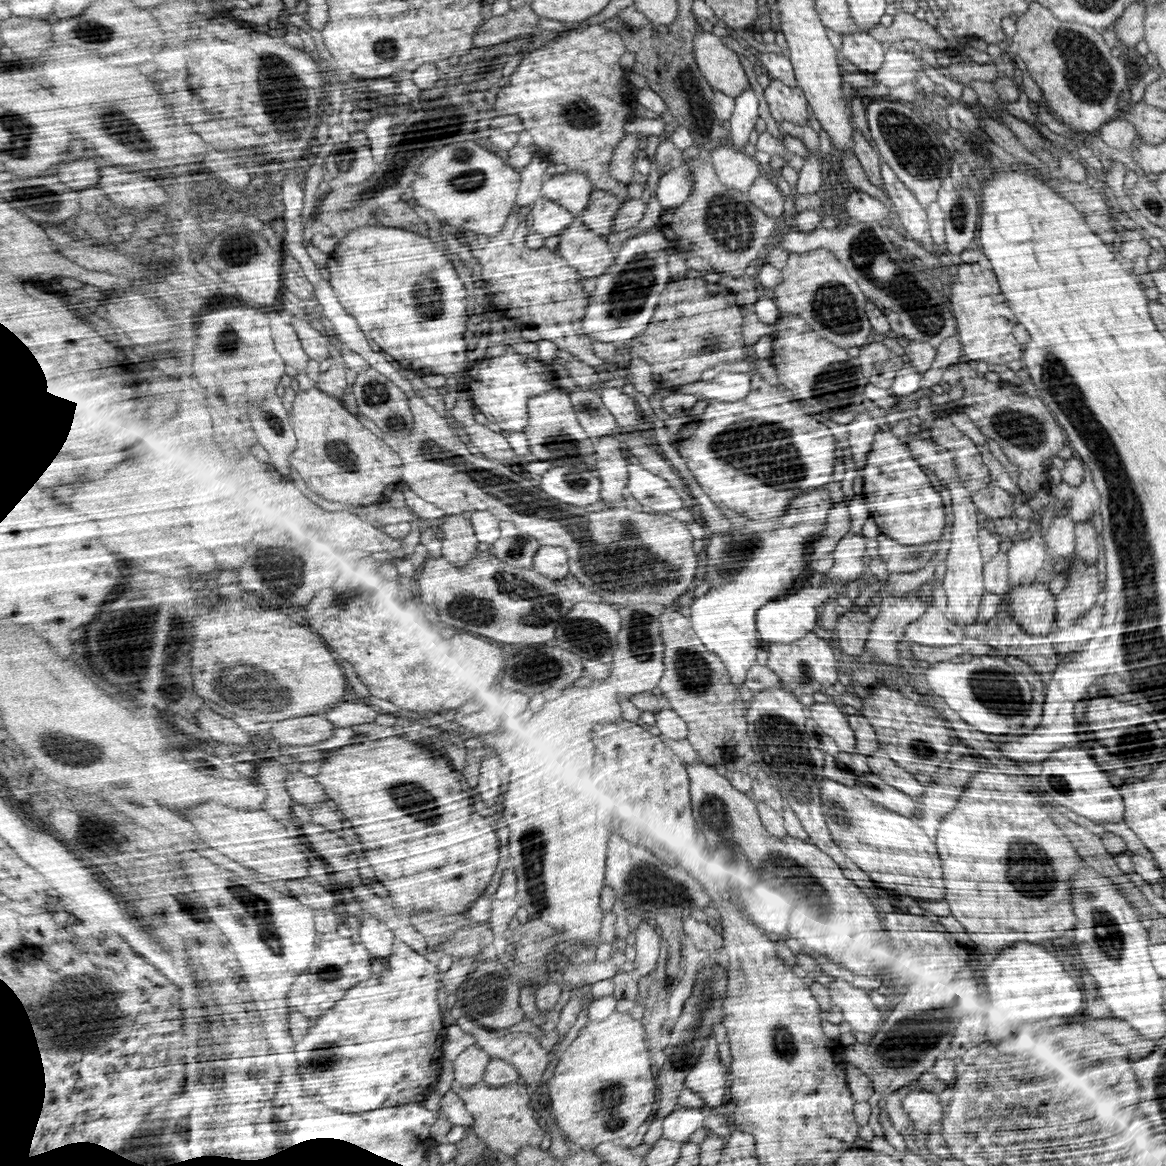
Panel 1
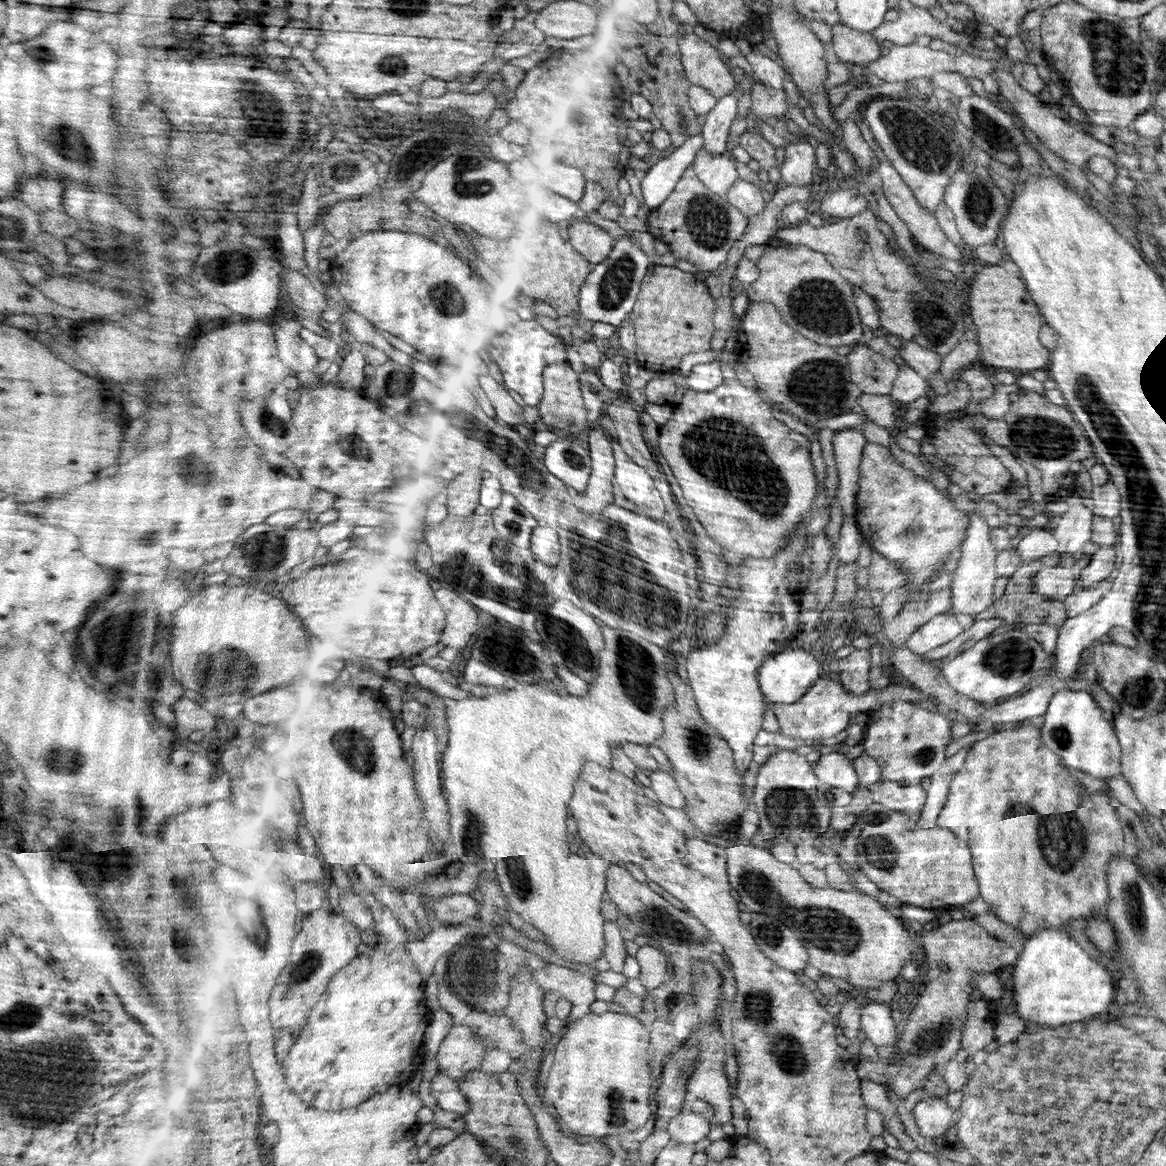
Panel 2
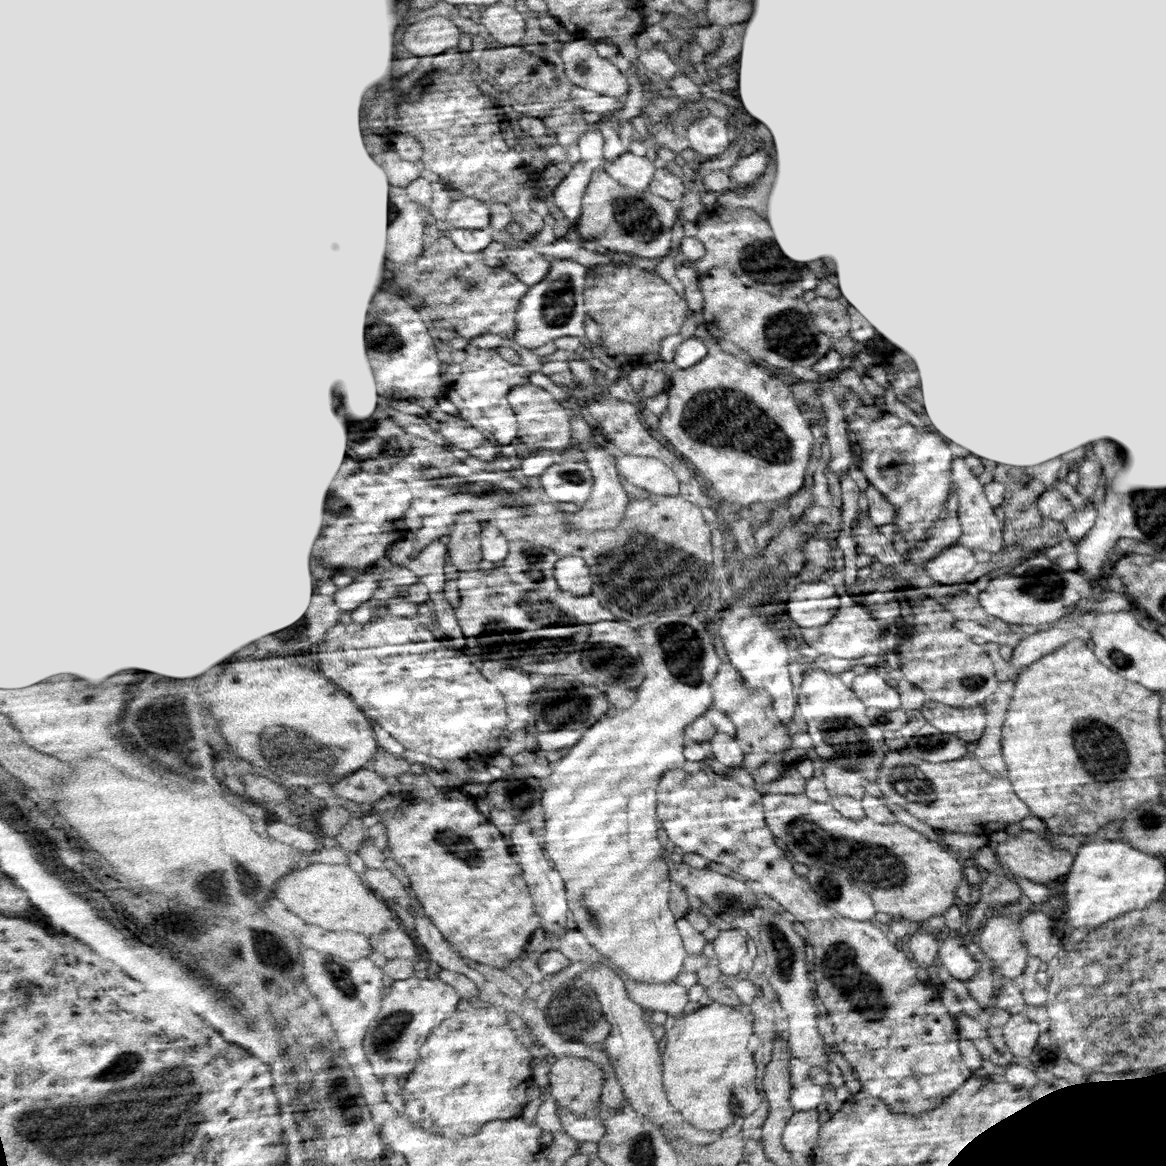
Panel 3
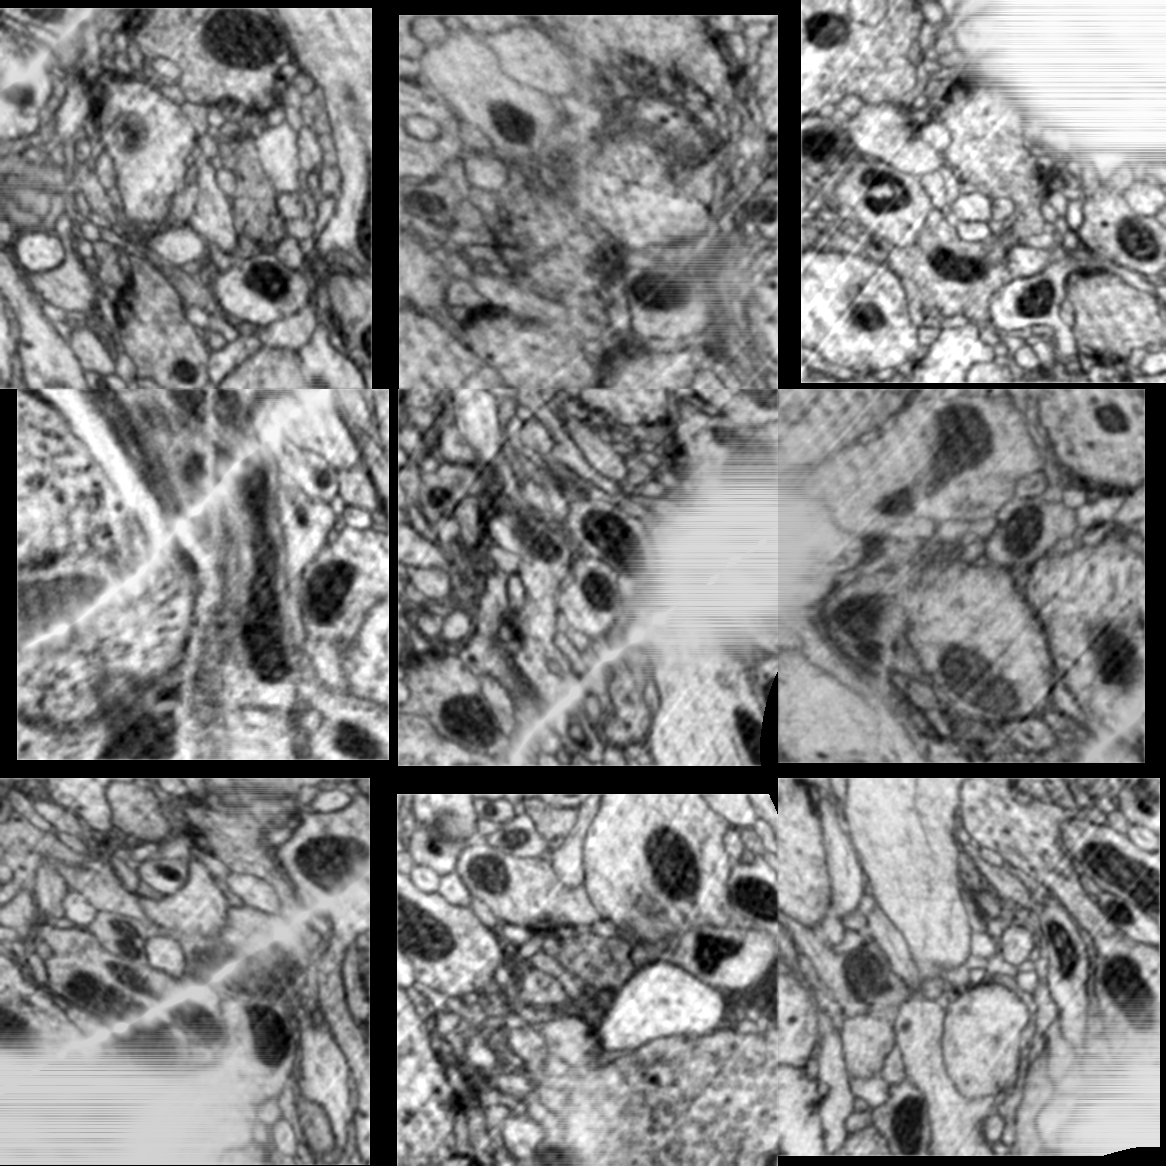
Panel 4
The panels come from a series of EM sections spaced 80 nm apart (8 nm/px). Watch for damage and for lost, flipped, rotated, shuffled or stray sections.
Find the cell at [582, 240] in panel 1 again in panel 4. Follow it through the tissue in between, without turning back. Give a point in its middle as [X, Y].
[1026, 262]

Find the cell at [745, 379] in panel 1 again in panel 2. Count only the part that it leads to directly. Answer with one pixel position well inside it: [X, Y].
[707, 377]

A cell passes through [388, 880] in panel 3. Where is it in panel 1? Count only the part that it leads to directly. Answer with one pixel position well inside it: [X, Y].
[345, 863]

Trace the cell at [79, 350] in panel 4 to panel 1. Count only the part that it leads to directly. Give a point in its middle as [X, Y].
[833, 722]

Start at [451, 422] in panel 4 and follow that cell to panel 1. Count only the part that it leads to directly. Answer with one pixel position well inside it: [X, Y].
[864, 52]

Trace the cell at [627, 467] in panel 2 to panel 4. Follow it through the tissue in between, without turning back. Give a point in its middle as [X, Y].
[256, 891]

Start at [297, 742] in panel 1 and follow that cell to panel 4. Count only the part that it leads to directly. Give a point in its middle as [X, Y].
[1036, 735]

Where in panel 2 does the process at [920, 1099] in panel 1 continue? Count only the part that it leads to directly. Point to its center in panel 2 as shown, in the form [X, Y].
[935, 1117]

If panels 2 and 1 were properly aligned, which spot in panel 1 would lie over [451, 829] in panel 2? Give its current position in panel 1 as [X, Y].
[512, 864]

